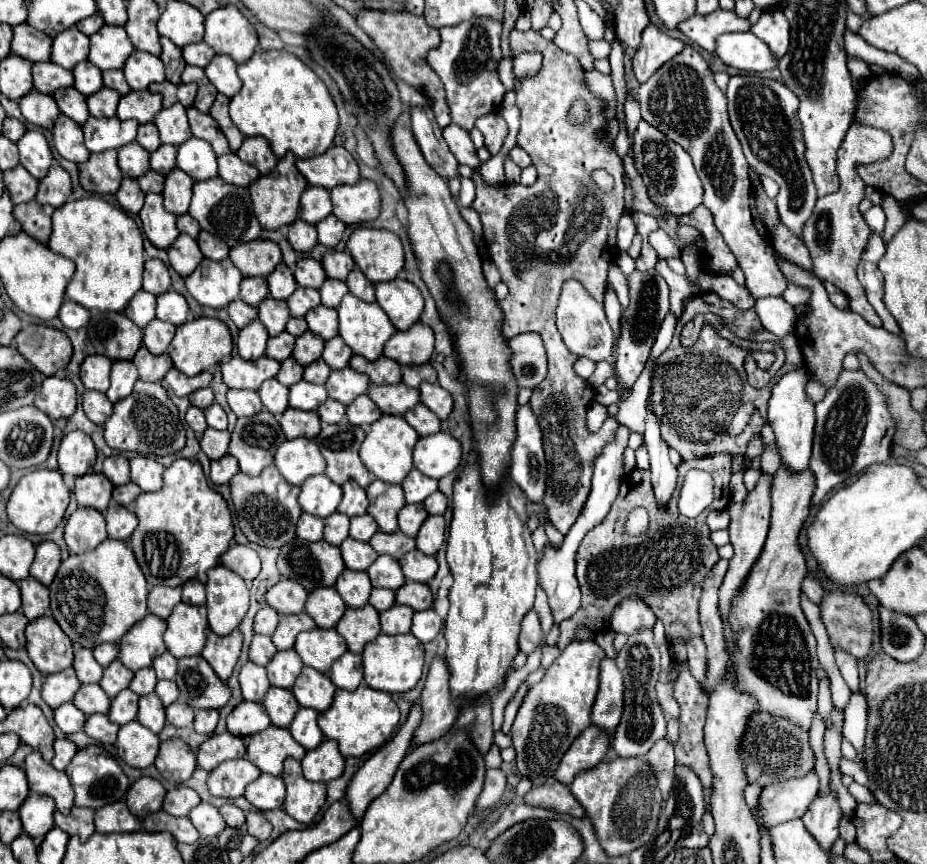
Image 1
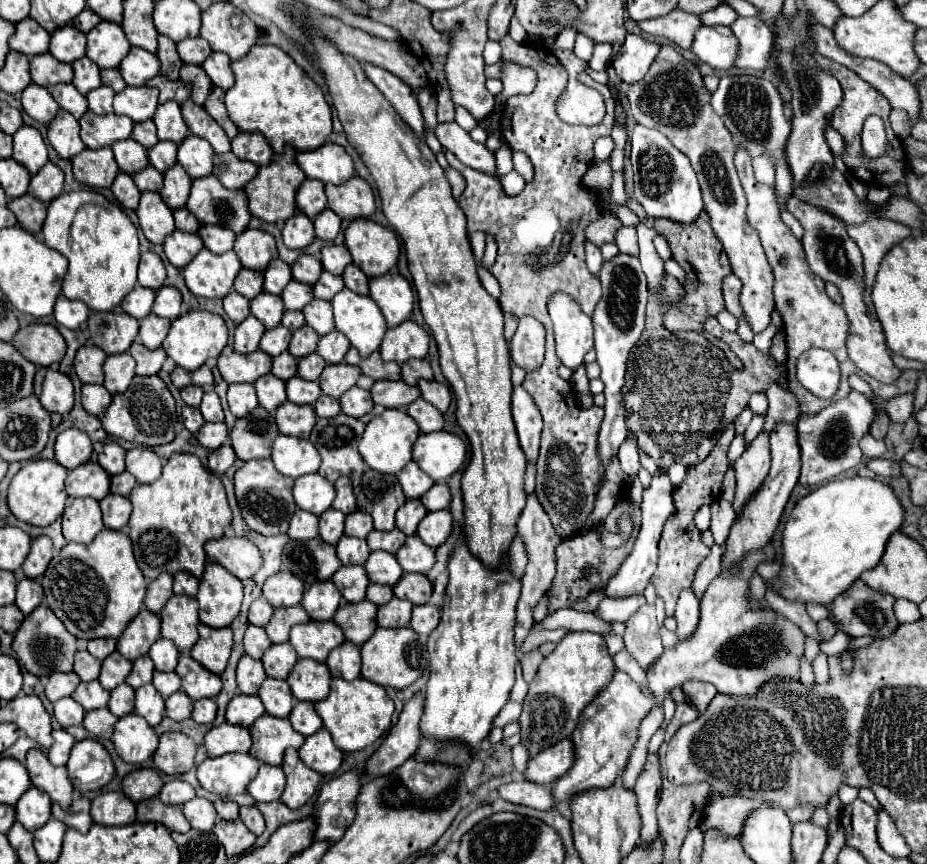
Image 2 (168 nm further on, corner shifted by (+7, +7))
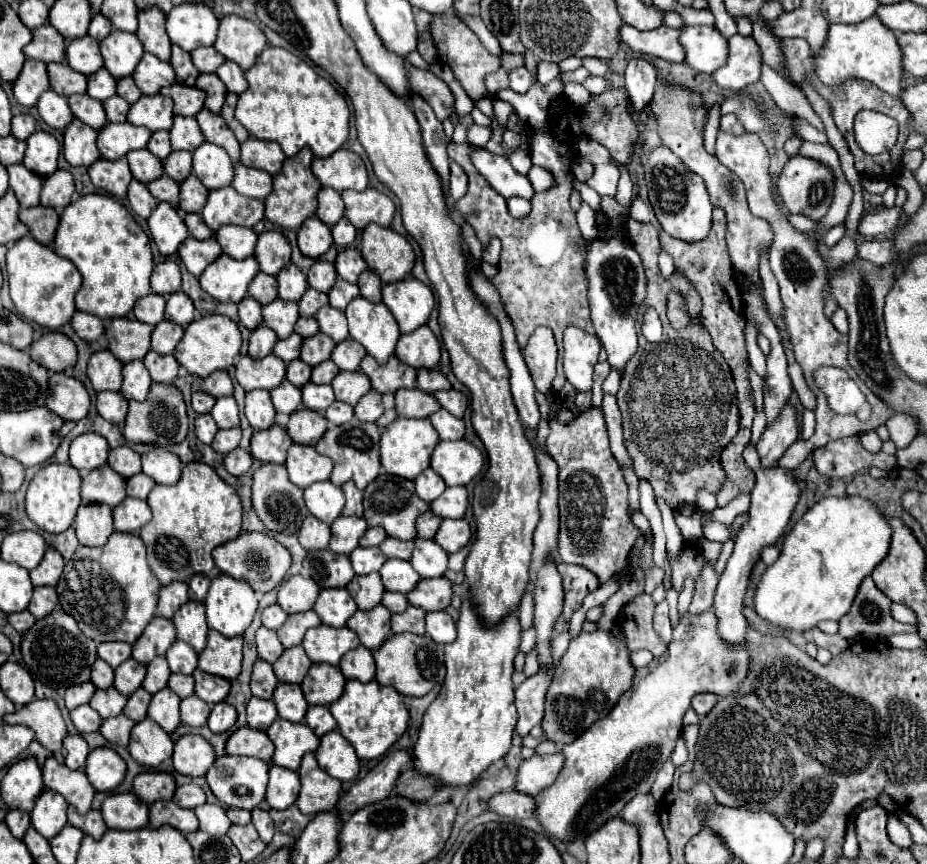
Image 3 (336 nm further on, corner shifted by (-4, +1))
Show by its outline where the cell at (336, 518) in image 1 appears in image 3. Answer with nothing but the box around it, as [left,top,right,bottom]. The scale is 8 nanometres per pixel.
[329,516,367,554]

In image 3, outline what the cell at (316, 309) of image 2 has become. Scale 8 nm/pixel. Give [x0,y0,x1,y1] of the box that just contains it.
[317,306,349,342]

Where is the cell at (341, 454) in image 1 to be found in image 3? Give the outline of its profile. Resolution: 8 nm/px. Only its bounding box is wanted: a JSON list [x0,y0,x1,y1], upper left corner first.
[315,418,381,490]

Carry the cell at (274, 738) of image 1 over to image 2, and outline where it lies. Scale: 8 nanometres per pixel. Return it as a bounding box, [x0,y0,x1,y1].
[248,714,304,766]

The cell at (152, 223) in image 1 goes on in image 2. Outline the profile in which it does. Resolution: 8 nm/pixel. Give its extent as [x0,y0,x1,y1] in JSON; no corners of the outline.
[136,192,174,244]

